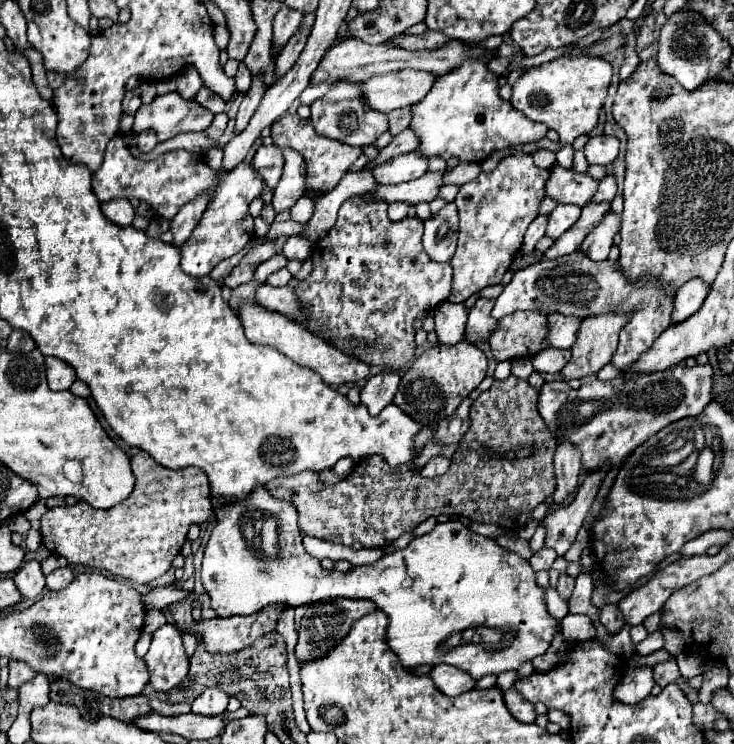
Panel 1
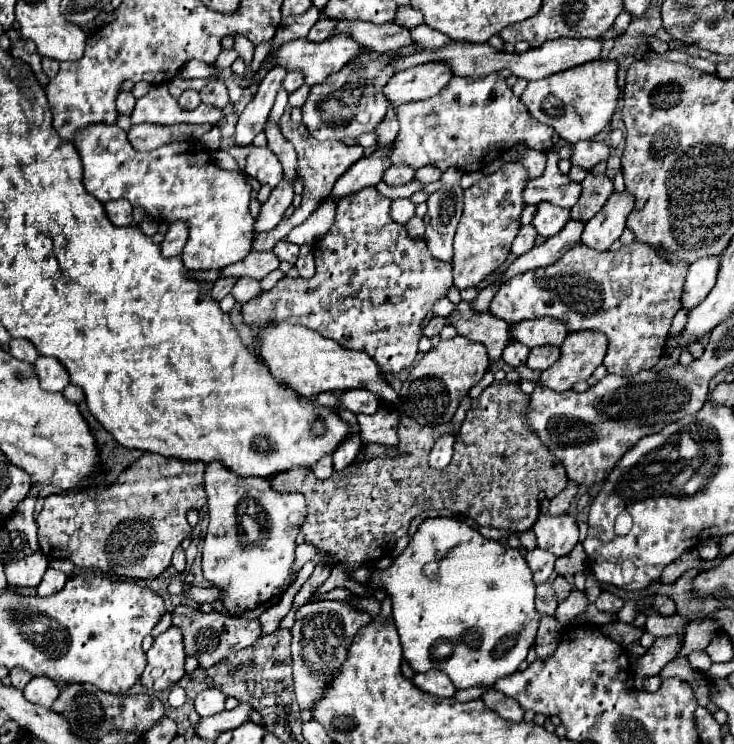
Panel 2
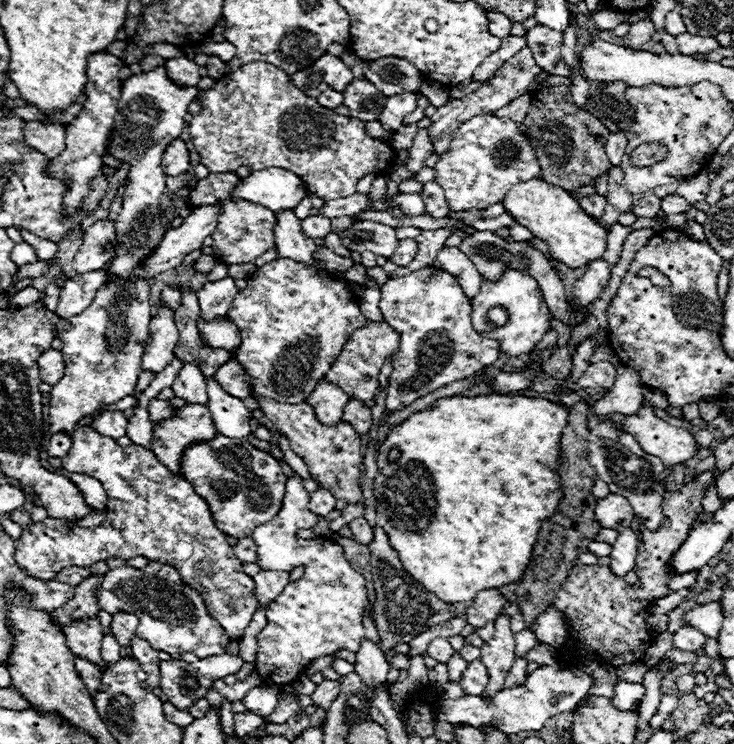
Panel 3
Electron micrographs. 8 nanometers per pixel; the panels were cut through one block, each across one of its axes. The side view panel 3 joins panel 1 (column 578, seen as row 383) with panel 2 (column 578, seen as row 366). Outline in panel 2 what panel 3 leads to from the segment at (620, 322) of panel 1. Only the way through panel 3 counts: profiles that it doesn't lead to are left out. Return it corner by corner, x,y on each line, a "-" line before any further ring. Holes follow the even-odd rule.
570,332
562,344
560,360
542,372
538,384
546,384
552,390
570,390
572,384
588,380
592,372
602,364
608,350
608,338
602,332

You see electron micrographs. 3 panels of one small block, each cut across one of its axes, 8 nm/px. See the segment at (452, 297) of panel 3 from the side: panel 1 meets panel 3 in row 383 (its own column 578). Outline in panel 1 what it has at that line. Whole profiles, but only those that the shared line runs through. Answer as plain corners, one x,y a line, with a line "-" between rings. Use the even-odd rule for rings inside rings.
712,362
706,366
694,366
688,368
684,364
678,364
674,368
662,370
662,372
650,372
650,374
632,374
630,378
620,376
608,382
594,380
592,384
582,384
578,390
572,390
566,382
546,382
540,388
540,398
538,398
538,412
556,438
556,442
564,444
570,442
576,450
582,454
582,468
586,472
600,470
604,466
616,468
634,448
638,448
642,442
652,438
656,432
666,428
668,424
686,418
686,416
696,416
704,410
704,406
712,400
712,376
714,368

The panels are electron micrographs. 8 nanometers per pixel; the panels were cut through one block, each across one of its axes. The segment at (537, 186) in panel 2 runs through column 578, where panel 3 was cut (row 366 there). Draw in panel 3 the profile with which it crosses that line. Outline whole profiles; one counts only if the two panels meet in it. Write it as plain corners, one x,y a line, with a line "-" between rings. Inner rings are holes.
186,364
178,372
174,384
172,384
174,396
184,398
188,404
208,404
208,388
206,380
196,364

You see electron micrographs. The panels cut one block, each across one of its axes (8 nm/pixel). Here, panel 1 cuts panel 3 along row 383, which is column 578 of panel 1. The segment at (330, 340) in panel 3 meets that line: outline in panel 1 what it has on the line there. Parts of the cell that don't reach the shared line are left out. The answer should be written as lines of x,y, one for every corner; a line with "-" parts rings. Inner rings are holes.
576,250
568,256
556,260
542,260
524,270
514,272
510,284
506,284
502,294
496,298
492,316
500,320
518,310
536,310
542,314
560,312
564,316
576,316
576,318
588,318
594,314
628,316
628,322
620,330
618,350
610,362
620,372
626,372
646,350
650,350
652,342
668,326
672,326
674,296
676,288
670,284
662,284
656,276
644,274
638,280
630,280
624,276
618,262
612,260
594,262
586,254

